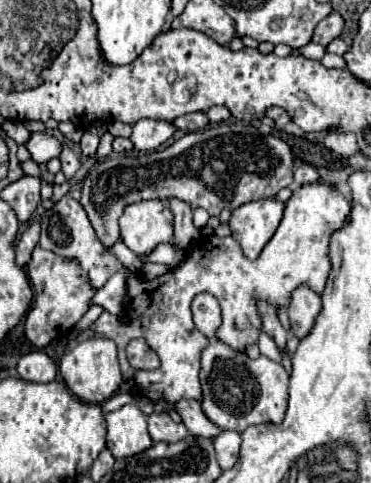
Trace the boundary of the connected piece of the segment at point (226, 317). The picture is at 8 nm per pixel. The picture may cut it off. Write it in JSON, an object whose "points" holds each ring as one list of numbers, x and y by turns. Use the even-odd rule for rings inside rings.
{"points":[[331,182,319,184,303,184,293,196,285,202,283,220,275,232,275,236,267,242,259,258,249,260,241,246,229,236,209,236,201,238,197,246,191,246,187,252,187,260,183,260,177,268,169,270,163,276,153,280,141,280,139,274,131,274,127,280,127,296,129,304,125,310,127,324,123,324,117,316,103,312,97,322,91,326,97,334,111,338,119,348,121,372,125,378,133,378,139,390,153,402,165,398,171,404,181,398,201,398,199,386,199,358,201,350,207,346,207,336,201,334,191,318,191,300,201,292,211,292,219,304,223,314,223,324,217,328,217,338,235,350,245,350,247,344,257,342,257,334,261,332,261,320,257,316,253,298,263,298,273,306,287,306,289,294,305,282,313,290,321,294,327,274,331,270,327,246,329,236,345,218,349,216,349,200],[143,338,149,348,159,356,161,368,157,370,135,370,125,354,125,348,131,340]]}

